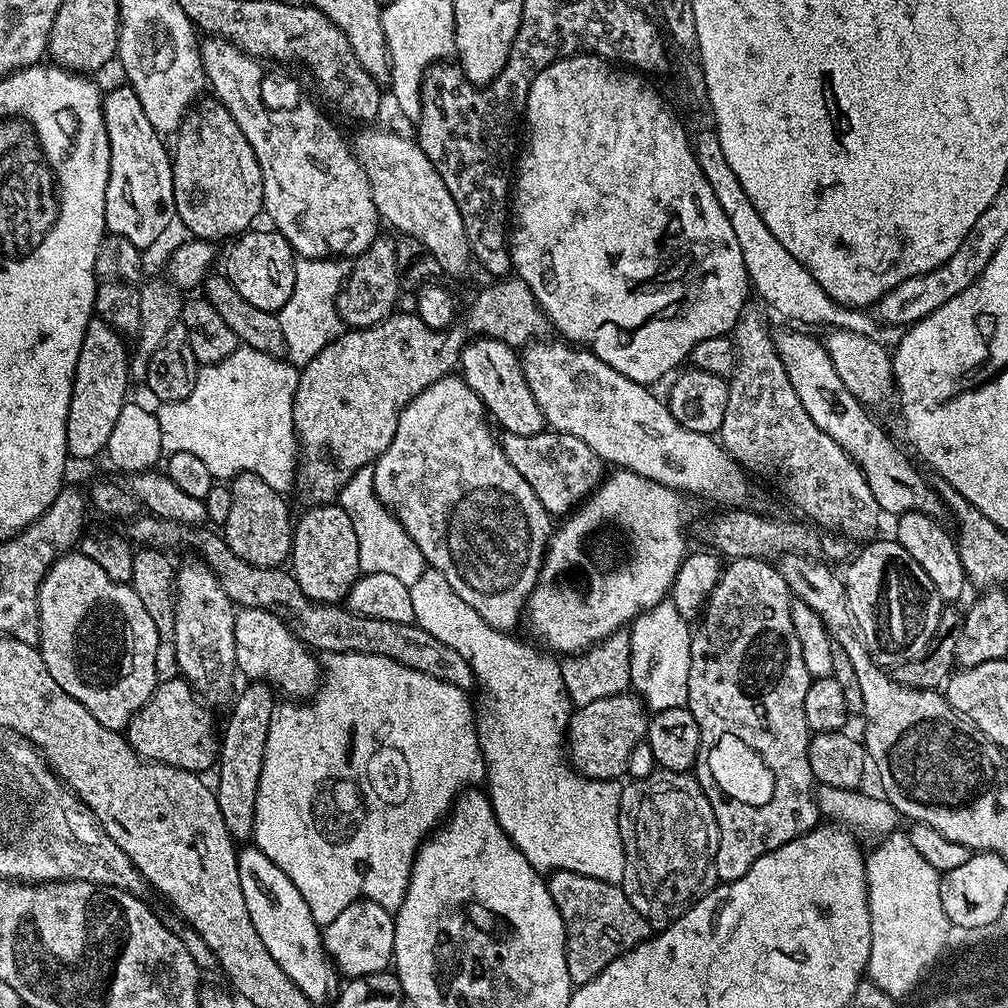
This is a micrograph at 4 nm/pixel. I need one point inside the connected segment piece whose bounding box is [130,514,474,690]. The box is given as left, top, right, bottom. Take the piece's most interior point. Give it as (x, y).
(328, 627)

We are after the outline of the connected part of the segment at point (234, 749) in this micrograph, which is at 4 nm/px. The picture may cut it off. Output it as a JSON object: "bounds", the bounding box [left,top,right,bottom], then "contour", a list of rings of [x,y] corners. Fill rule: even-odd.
{"bounds":[214,682,278,842],"contour":[[[248,682],[245,685],[241,692],[239,689],[235,693],[227,709],[228,721],[224,728],[222,724],[222,735],[218,740],[220,773],[216,776],[216,784],[214,783],[218,810],[222,810],[222,822],[226,822],[226,830],[236,842],[247,841],[254,830],[254,806],[258,798],[258,782],[262,778],[266,734],[270,734],[270,722],[278,703],[271,684]]]}

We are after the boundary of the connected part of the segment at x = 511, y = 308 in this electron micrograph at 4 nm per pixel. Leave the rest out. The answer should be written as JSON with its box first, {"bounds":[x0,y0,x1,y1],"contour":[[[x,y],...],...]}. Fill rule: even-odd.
{"bounds":[292,278,550,501],"contour":[[[500,278],[492,282],[489,288],[484,288],[477,294],[476,304],[470,305],[469,308],[465,310],[464,317],[461,315],[458,322],[453,323],[451,327],[445,328],[443,331],[431,329],[430,326],[422,322],[422,318],[413,314],[411,311],[408,311],[409,313],[400,311],[401,310],[393,311],[392,315],[387,316],[385,320],[369,328],[354,328],[341,331],[340,335],[326,345],[310,363],[303,365],[303,367],[299,369],[300,377],[298,378],[298,386],[296,387],[296,393],[292,395],[292,432],[294,436],[300,439],[300,488],[309,496],[309,501],[335,501],[338,493],[344,488],[344,483],[346,483],[357,470],[376,463],[376,460],[381,454],[388,449],[390,442],[394,442],[394,430],[398,430],[400,409],[413,400],[415,396],[420,394],[422,390],[430,387],[434,382],[438,382],[438,378],[442,378],[443,376],[457,371],[460,363],[460,352],[470,338],[501,340],[503,344],[509,344],[510,347],[520,350],[533,342],[539,341],[541,338],[547,337],[550,332],[550,321],[540,308],[540,303],[534,298],[530,286],[526,286],[526,282],[519,278]]]}

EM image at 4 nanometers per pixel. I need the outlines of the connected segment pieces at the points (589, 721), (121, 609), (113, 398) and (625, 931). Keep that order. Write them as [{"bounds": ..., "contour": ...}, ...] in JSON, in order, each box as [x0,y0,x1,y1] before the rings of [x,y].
[{"bounds":[566,690,650,780],"contour":[[[628,690],[577,707],[568,719],[566,733],[566,752],[572,767],[590,780],[623,777],[628,771],[632,752],[645,743],[649,719],[650,712],[644,701]]]},{"bounds":[39,550,158,729],"contour":[[[78,550],[65,552],[40,583],[39,650],[54,682],[70,694],[102,726],[127,729],[132,715],[154,694],[157,686],[154,654],[158,630],[134,594],[131,583],[114,582]]]},{"bounds":[66,318,130,461],"contour":[[[93,318],[86,326],[86,334],[82,338],[82,346],[78,350],[78,366],[72,375],[72,397],[66,422],[66,446],[68,455],[73,461],[88,460],[105,451],[108,447],[110,430],[114,430],[114,422],[122,406],[129,399],[128,380],[130,381],[130,348],[125,337],[115,332],[105,320]]]},{"bounds":[547,868,653,985],"contour":[[[565,868],[553,871],[547,882],[550,898],[554,898],[558,914],[562,914],[562,926],[566,930],[566,970],[570,970],[573,985],[590,982],[602,974],[614,958],[626,954],[653,935],[653,925],[630,906],[630,898],[626,898],[620,884],[574,874]]]}]

